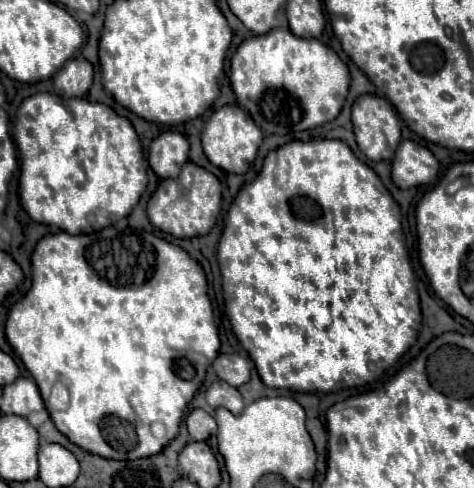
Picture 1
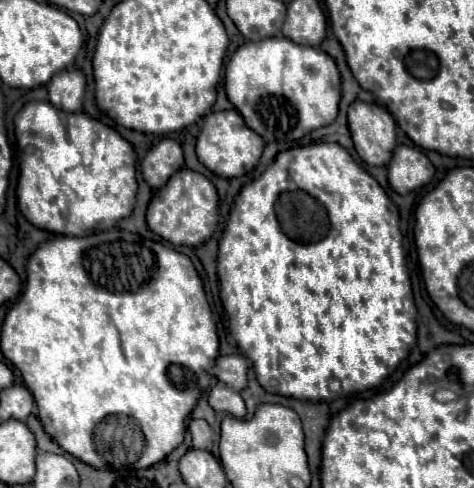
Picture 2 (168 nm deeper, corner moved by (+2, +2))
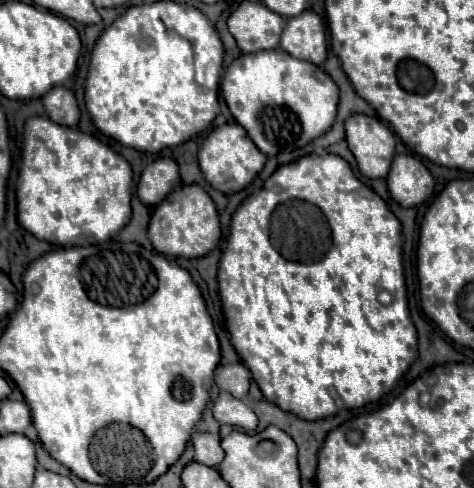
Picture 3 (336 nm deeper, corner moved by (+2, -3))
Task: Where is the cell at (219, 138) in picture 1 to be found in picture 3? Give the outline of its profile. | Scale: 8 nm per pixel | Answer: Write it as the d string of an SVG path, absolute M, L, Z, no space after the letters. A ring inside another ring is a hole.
M237 122L215 128L199 148L199 166L205 180L223 194L239 192L247 184L251 184L255 176L263 170L265 160L267 156L253 144L253 140L249 140L245 128L241 128Z

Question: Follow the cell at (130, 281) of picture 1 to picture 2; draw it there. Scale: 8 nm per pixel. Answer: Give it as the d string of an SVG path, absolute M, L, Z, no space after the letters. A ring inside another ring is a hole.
M105 231L87 237L57 235L47 239L37 251L29 257L27 263L27 287L21 295L21 301L7 313L1 329L1 349L3 355L21 371L25 385L35 397L37 417L41 419L45 431L71 455L89 463L91 467L113 469L129 465L133 469L145 469L161 459L165 459L177 445L181 445L185 435L185 417L195 407L201 391L207 387L207 369L213 367L215 357L219 355L219 339L211 309L203 291L201 277L197 275L191 259L171 247L165 247L159 241L143 239L129 231Z

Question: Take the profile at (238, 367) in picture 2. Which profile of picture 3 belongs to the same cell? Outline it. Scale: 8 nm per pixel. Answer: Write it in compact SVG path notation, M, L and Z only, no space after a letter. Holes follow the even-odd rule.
M235 362L235 364L225 364L215 370L215 382L221 390L231 392L237 398L245 398L249 392L249 370L245 364Z

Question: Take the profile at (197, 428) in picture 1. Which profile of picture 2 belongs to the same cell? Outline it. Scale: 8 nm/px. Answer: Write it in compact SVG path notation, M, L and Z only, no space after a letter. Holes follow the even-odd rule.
M191 419L189 433L193 437L193 447L195 449L211 449L213 433L211 433L211 427L205 419Z

